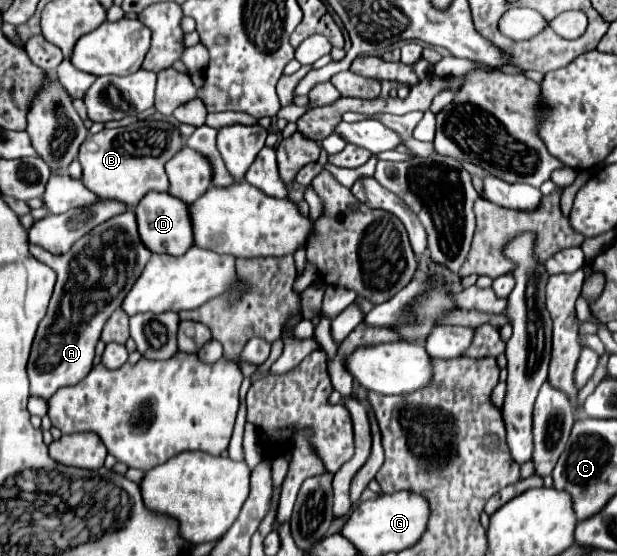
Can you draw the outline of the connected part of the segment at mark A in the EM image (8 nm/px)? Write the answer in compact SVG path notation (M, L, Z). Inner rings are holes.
M128 210L120 216L106 220L104 224L90 230L68 254L50 254L40 246L30 246L30 254L50 266L58 280L44 320L38 326L30 362L30 394L50 398L58 388L78 384L92 368L94 348L100 340L100 332L110 318L110 314L120 308L122 300L142 274L146 262L150 260L150 250L140 242L136 230L134 212ZM126 268L128 268L128 292L126 288ZM80 308L80 310L72 310Z

